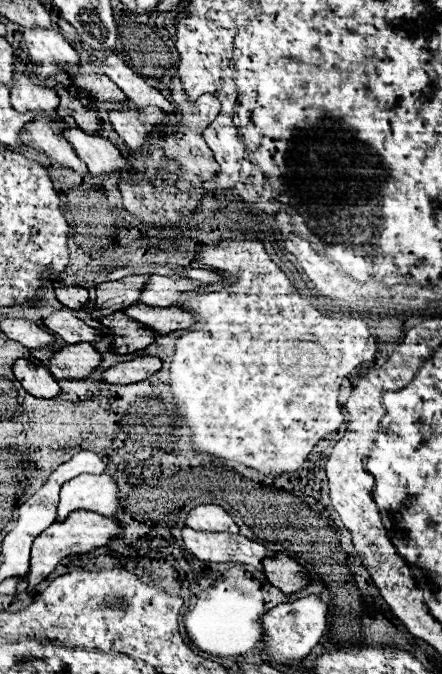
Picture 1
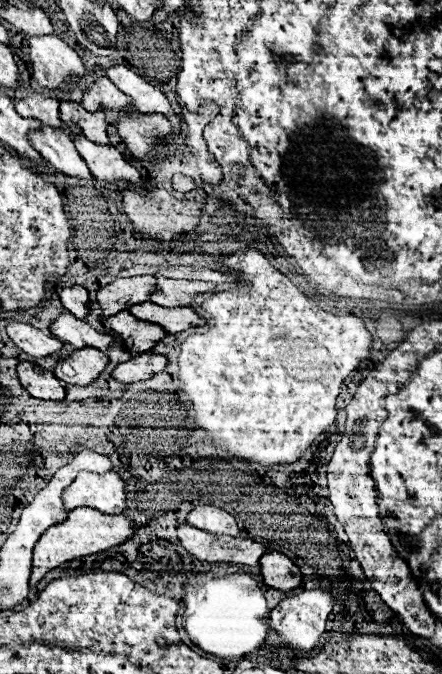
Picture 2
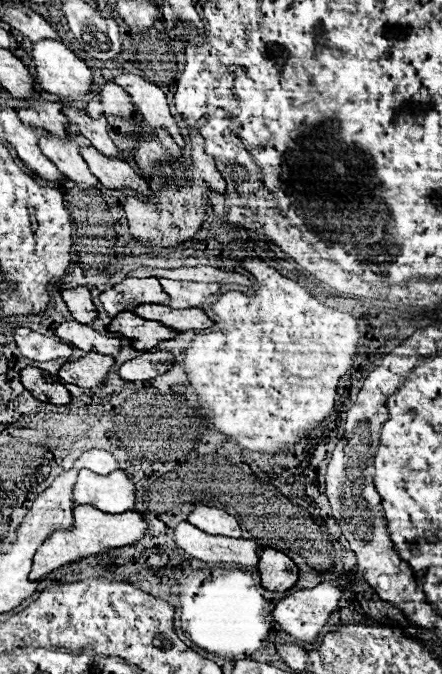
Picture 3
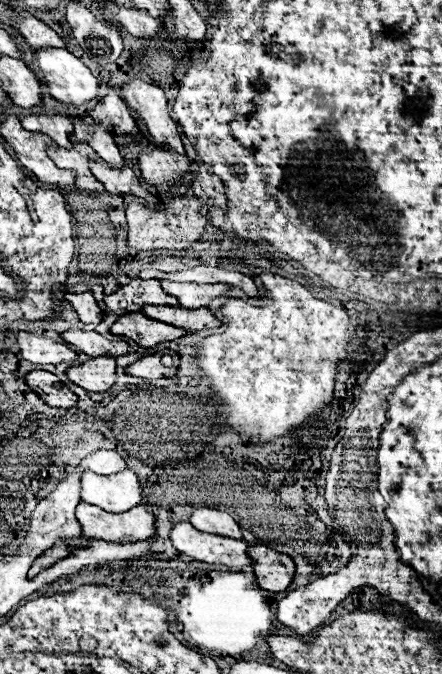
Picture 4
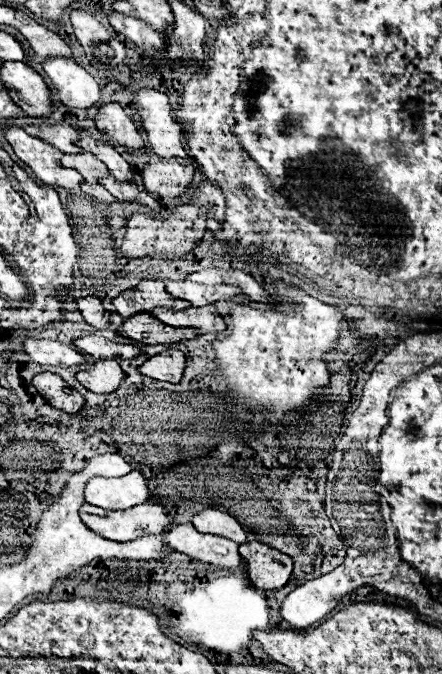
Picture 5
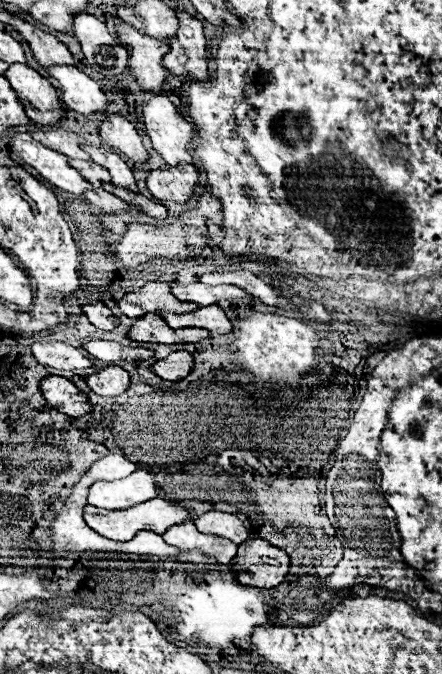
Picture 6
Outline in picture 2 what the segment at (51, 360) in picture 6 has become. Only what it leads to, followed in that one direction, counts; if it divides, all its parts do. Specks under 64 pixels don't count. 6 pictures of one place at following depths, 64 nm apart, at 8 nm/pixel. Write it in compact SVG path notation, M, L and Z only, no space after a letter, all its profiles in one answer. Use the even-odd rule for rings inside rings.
M12 320L12 322L8 322L6 332L18 348L22 348L26 354L32 354L36 358L62 352L62 342L60 340L44 334L42 330L30 326L26 322L14 322Z

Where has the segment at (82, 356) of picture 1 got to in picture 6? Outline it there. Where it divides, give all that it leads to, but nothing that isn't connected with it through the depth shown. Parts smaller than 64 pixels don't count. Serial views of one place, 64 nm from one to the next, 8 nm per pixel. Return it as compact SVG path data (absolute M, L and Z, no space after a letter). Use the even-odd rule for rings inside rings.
M120 366L100 368L98 372L86 376L84 380L90 386L90 390L96 392L98 396L116 396L116 394L124 392L124 388L128 388L128 384L130 384L128 372Z

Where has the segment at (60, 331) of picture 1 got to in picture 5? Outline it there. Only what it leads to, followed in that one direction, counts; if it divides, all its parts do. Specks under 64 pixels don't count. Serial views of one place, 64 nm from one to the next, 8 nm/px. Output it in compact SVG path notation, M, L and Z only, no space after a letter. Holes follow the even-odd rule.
M90 334L82 338L74 338L74 346L84 350L96 360L118 360L118 358L134 358L138 356L138 348L130 344L118 344L112 340L106 340L102 336Z

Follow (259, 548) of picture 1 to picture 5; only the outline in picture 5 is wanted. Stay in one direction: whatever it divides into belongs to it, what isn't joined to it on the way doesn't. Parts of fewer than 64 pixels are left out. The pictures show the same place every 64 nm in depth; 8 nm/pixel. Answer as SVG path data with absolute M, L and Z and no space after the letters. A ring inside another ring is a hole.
M190 522L170 528L166 540L174 550L204 564L214 564L218 568L240 568L244 564L238 552L238 542L214 534L202 534Z

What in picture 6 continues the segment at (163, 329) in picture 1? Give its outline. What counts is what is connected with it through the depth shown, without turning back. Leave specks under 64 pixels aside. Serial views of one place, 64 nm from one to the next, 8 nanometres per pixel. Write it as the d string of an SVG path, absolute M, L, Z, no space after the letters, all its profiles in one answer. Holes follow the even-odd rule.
M204 306L194 312L186 314L172 314L172 312L156 312L166 320L170 328L206 328L208 332L228 334L232 330L230 320L218 306Z

